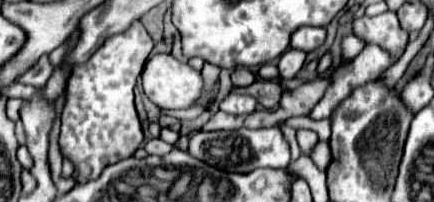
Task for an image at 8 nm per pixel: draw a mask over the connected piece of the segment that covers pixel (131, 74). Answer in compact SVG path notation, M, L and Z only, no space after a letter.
M141 21L119 35L111 35L85 63L73 67L67 81L67 103L61 117L61 153L75 163L73 177L79 183L97 179L103 167L131 157L143 145L141 123L133 105L133 87L153 49L153 41Z

